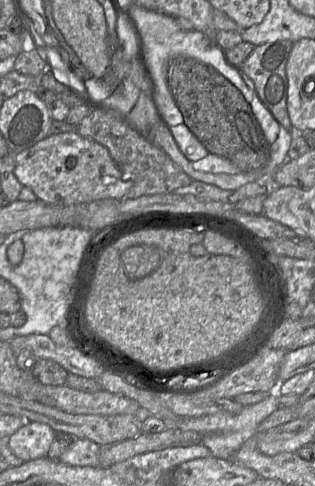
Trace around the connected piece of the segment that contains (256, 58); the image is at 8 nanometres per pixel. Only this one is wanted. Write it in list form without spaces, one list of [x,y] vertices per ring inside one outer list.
[[[277,40],[256,46],[243,64],[237,67],[252,80],[258,98],[279,124],[288,131],[291,131],[293,126],[287,111],[288,79],[286,76],[286,63],[293,43],[290,40]]]

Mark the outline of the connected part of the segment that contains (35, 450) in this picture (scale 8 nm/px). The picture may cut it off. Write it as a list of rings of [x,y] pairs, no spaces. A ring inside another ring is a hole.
[[[37,421],[25,422],[8,437],[8,444],[18,458],[28,462],[48,455],[55,434],[47,424]]]

